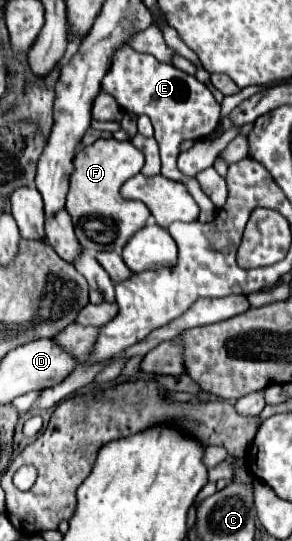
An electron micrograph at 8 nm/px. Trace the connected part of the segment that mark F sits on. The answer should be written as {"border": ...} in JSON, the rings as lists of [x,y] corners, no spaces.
{"border":[[[100,139],[88,149],[80,149],[74,157],[74,171],[70,175],[70,191],[66,197],[66,211],[72,215],[72,221],[76,223],[84,215],[96,215],[112,219],[118,227],[114,233],[114,239],[108,239],[108,251],[122,253],[122,247],[126,241],[142,229],[148,219],[148,207],[140,201],[130,201],[120,195],[120,187],[124,181],[140,173],[144,165],[144,155],[140,149],[132,145],[132,141],[116,141],[116,139]]]}

